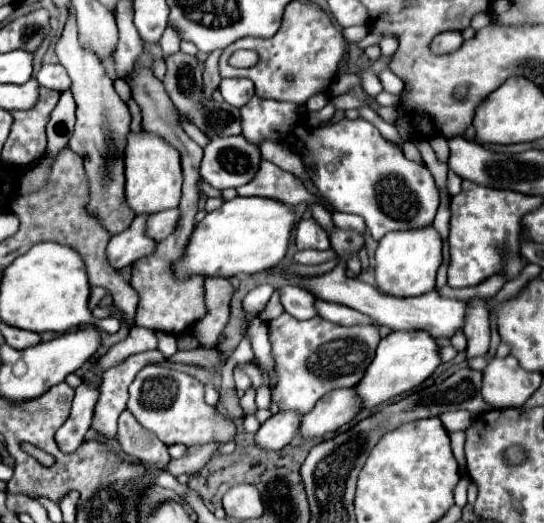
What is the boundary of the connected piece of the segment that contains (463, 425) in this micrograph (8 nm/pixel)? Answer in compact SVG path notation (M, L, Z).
M447 411L443 415L439 415L439 419L443 421L443 425L447 427L447 431L465 431L473 421L475 421L475 413L471 411Z

